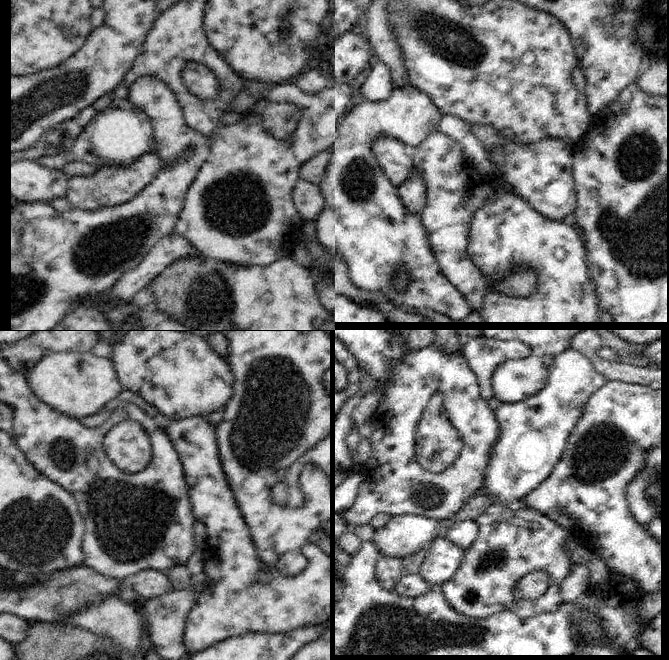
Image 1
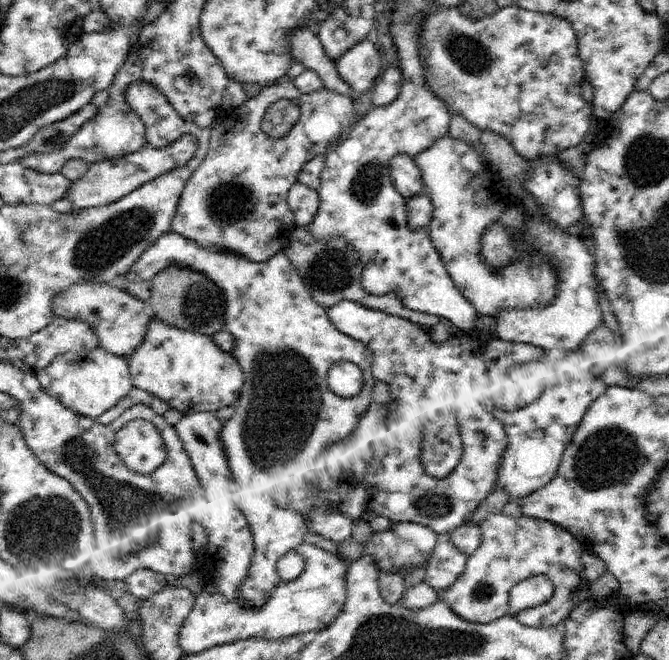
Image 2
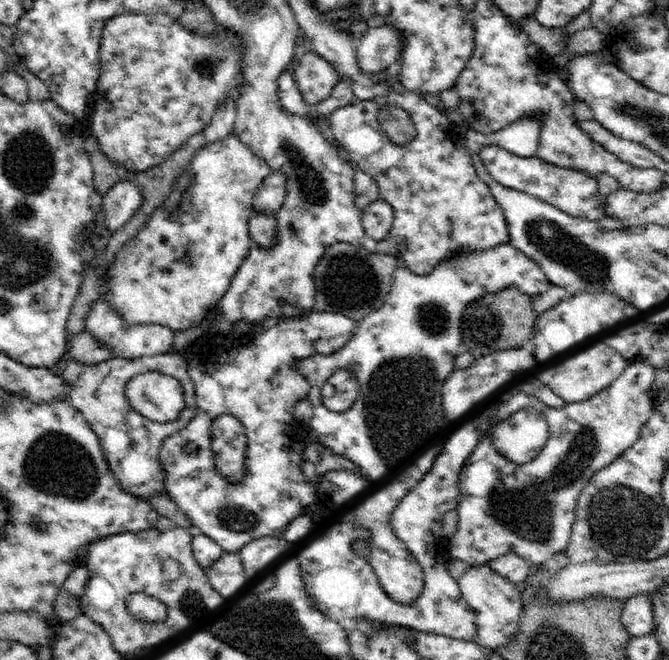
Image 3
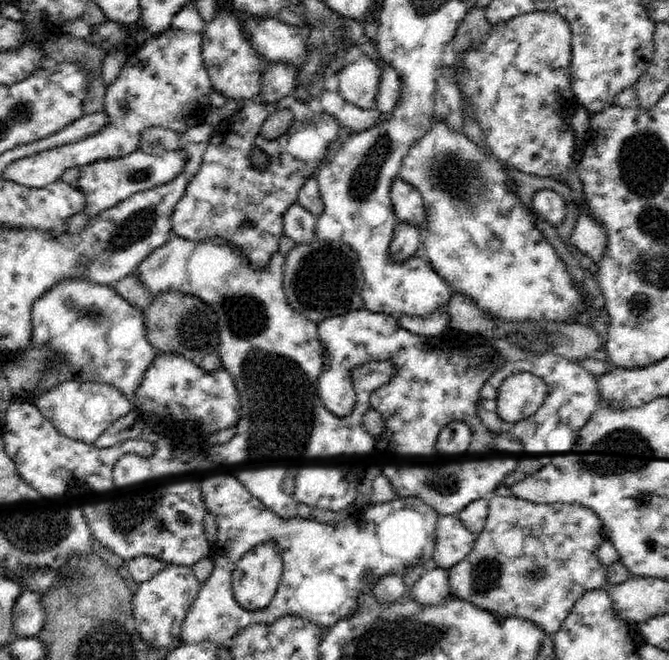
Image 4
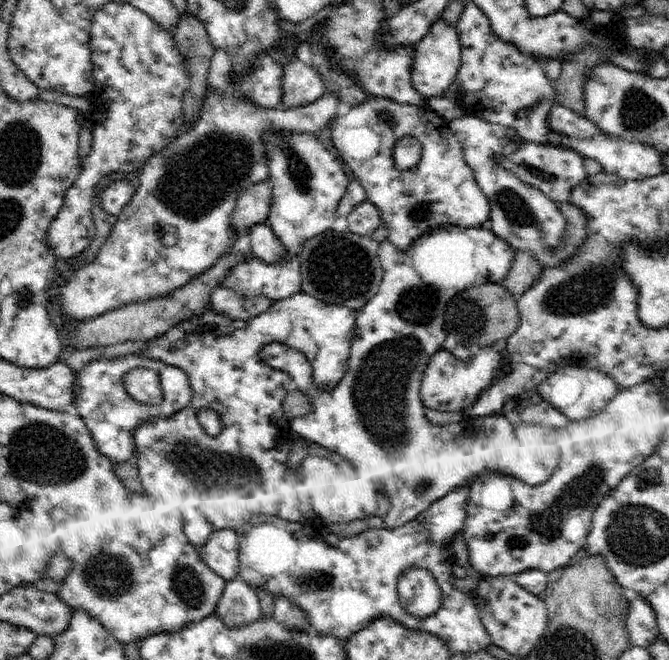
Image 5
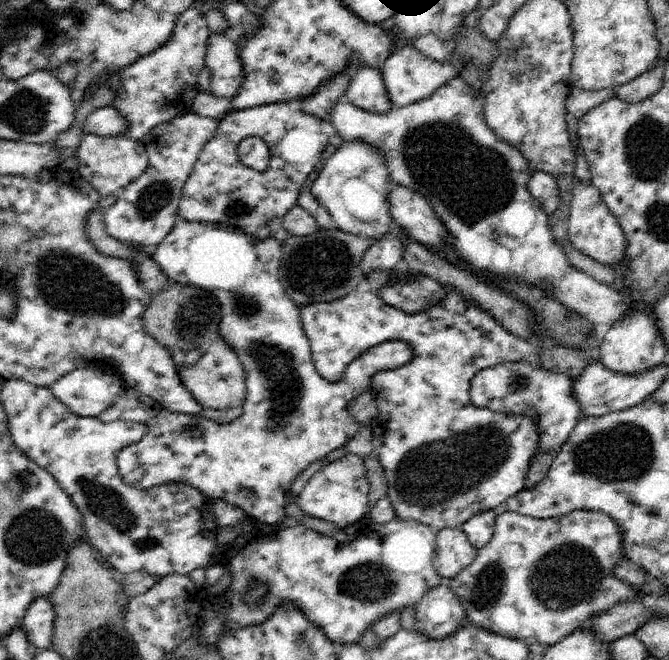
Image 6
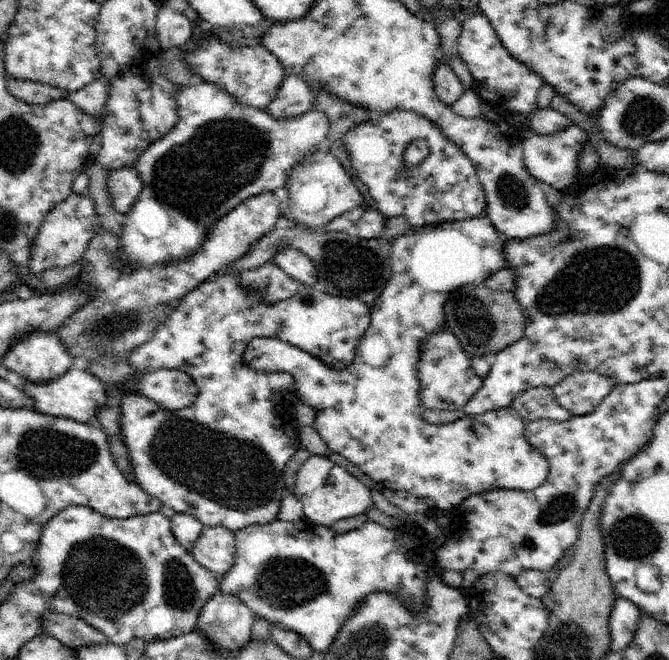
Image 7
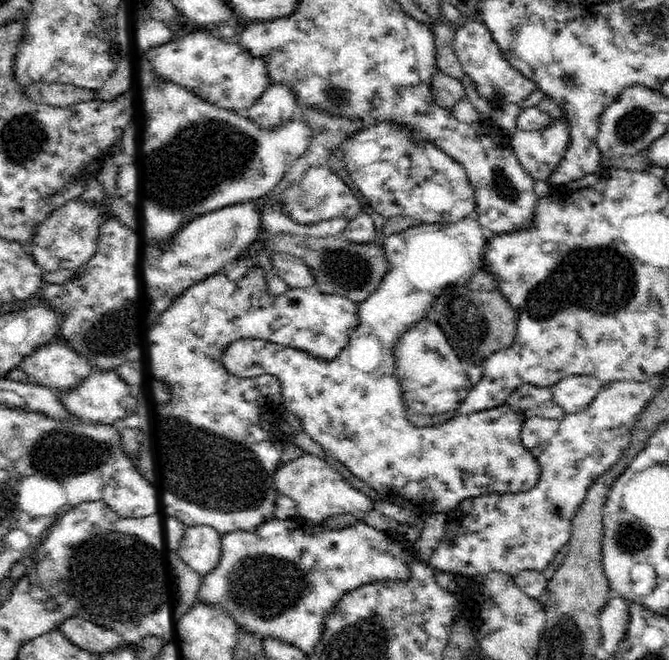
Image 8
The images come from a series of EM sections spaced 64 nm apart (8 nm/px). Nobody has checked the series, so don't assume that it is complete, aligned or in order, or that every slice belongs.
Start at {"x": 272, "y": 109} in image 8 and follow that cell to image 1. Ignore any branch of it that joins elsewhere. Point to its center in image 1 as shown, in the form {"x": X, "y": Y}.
{"x": 345, "y": 57}

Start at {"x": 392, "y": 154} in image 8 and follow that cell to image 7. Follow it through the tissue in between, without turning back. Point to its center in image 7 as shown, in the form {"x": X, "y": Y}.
{"x": 446, "y": 189}

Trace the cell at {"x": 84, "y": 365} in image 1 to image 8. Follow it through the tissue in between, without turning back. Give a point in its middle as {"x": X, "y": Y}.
{"x": 573, "y": 394}

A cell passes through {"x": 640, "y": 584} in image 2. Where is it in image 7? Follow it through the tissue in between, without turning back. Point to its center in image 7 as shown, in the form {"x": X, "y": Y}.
{"x": 13, "y": 470}

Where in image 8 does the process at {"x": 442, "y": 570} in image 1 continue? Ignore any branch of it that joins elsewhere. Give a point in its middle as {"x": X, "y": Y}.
{"x": 201, "y": 546}

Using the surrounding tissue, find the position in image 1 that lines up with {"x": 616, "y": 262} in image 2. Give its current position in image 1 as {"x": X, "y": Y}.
{"x": 607, "y": 255}

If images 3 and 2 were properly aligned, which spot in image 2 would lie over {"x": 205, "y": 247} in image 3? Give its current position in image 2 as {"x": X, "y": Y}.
{"x": 474, "y": 238}

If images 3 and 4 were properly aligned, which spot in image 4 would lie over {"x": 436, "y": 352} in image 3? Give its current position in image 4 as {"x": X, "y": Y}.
{"x": 242, "y": 353}

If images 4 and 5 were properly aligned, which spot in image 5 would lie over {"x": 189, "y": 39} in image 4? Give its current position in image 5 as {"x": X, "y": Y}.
{"x": 473, "y": 34}

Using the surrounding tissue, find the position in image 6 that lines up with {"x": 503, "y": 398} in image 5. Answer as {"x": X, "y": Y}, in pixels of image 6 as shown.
{"x": 159, "y": 397}

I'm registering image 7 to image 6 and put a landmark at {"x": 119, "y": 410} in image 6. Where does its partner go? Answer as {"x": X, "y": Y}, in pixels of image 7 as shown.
{"x": 549, "y": 410}

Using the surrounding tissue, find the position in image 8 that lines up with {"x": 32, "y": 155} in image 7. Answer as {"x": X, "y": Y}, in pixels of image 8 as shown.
{"x": 46, "y": 154}

